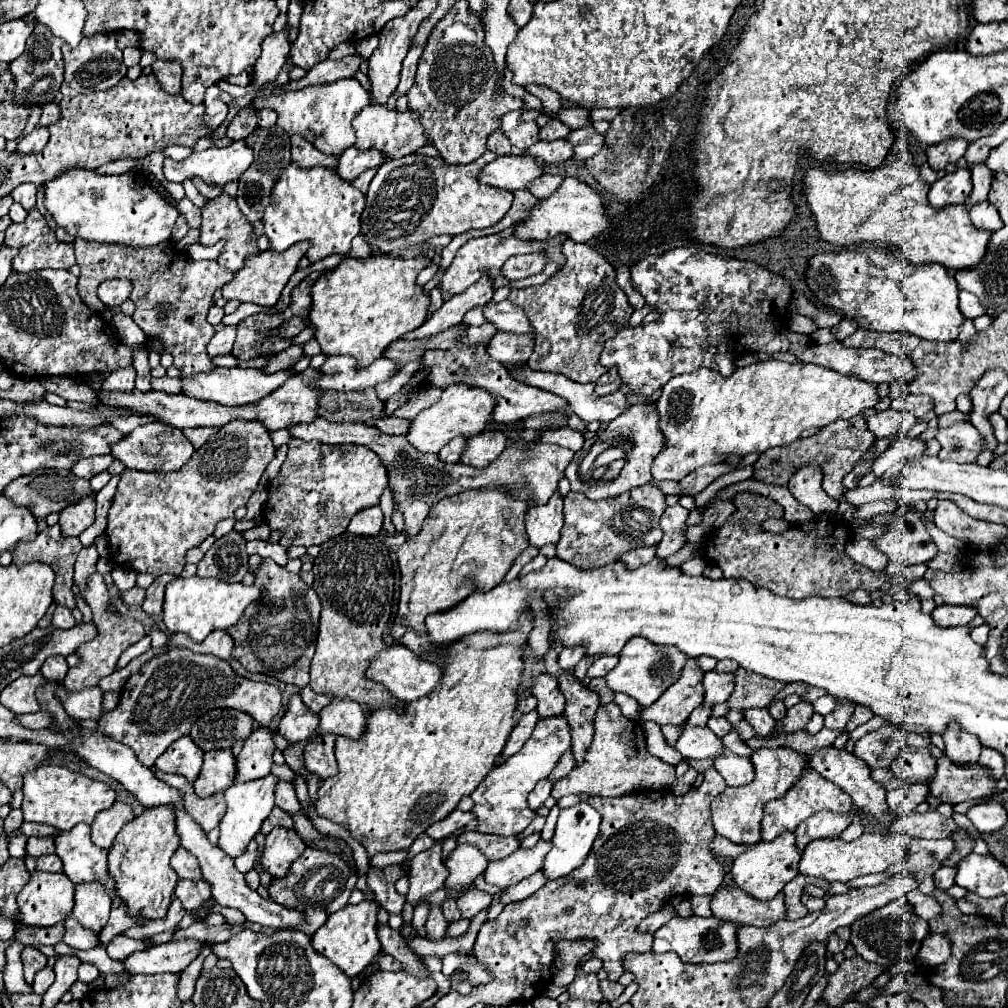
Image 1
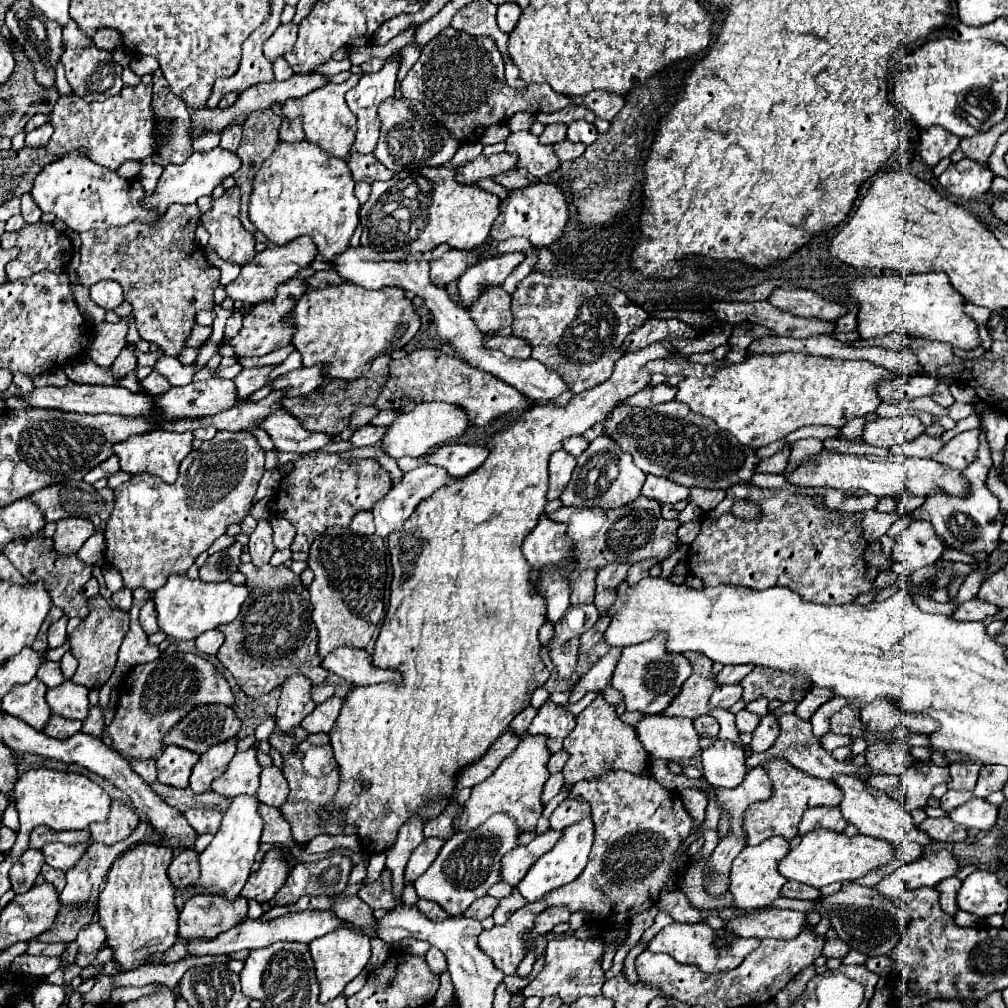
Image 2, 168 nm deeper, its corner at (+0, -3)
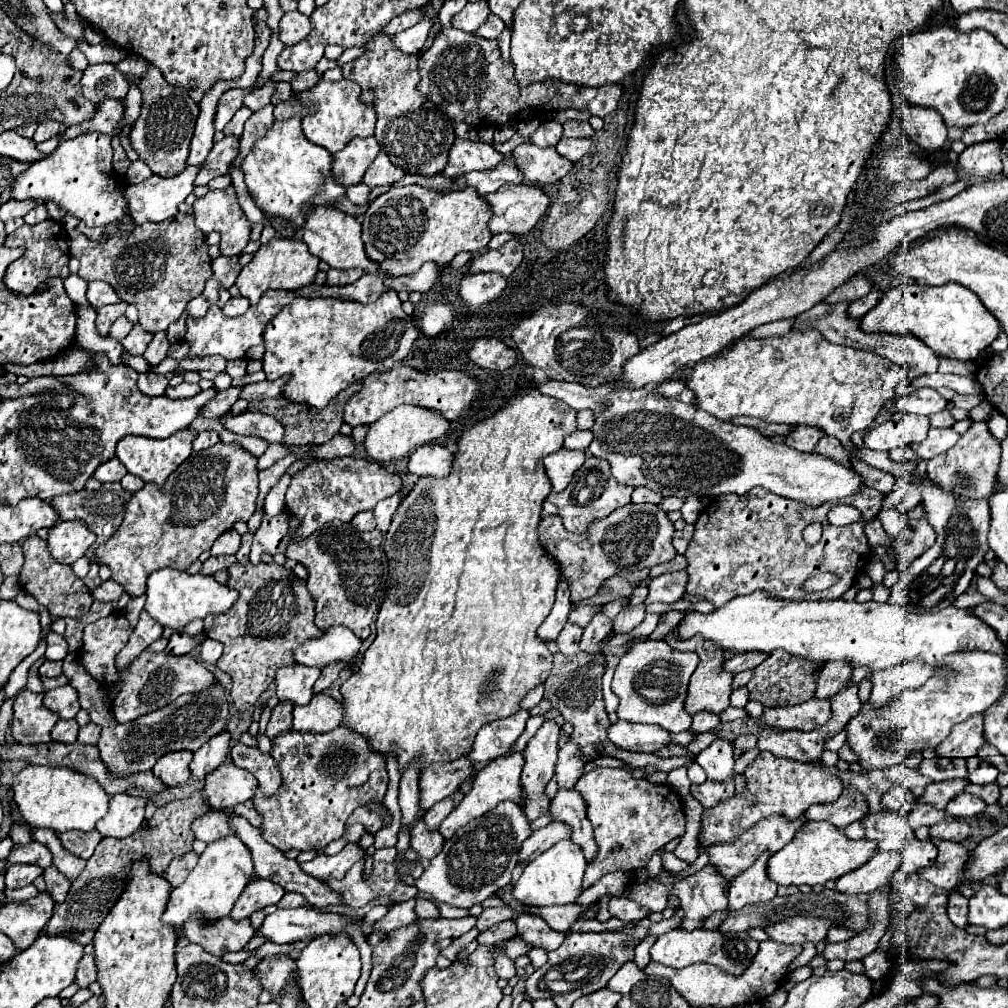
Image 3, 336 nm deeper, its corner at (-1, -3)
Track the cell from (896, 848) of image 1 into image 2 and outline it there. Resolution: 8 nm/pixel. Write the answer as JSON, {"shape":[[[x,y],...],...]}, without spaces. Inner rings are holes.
{"shape":[[[818,827],[818,829],[808,831],[806,835],[802,835],[800,841],[794,847],[790,847],[788,855],[780,861],[778,871],[786,879],[792,879],[792,881],[820,889],[820,887],[830,885],[834,881],[838,881],[838,883],[856,881],[858,877],[866,875],[874,867],[884,865],[892,857],[894,857],[894,847],[886,845],[880,839],[864,837],[864,835],[846,837],[844,833]]]}

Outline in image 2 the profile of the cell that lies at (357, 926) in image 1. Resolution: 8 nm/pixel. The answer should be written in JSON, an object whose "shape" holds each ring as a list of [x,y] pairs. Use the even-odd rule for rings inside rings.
{"shape":[[[338,929],[332,931],[330,935],[318,937],[310,943],[310,955],[314,961],[314,969],[316,969],[316,977],[318,977],[318,985],[320,985],[320,995],[318,1001],[320,1003],[328,1003],[334,997],[338,997],[344,987],[364,969],[364,965],[370,959],[370,939],[366,939],[364,935],[358,935],[358,931],[350,931],[350,929]]]}

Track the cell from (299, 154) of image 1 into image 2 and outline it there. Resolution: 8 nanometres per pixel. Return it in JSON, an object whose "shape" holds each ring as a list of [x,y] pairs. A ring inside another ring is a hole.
{"shape":[[[284,117],[282,119],[282,125],[280,125],[280,139],[282,141],[302,141],[304,137],[304,131],[302,131],[302,119],[296,117],[296,119],[288,119]]]}

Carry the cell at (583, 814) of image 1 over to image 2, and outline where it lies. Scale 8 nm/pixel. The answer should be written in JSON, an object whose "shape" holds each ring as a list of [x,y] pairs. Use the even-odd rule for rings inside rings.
{"shape":[[[586,817],[586,819],[582,819],[582,823],[576,823],[574,827],[564,829],[564,833],[562,833],[560,841],[556,843],[556,847],[550,849],[546,855],[542,855],[528,869],[528,873],[524,875],[524,879],[516,885],[516,889],[520,891],[520,895],[528,903],[534,903],[534,901],[542,901],[550,891],[554,891],[554,889],[558,889],[562,885],[572,883],[584,871],[584,867],[586,867],[592,841],[594,841],[594,823],[592,823],[592,817]]]}

